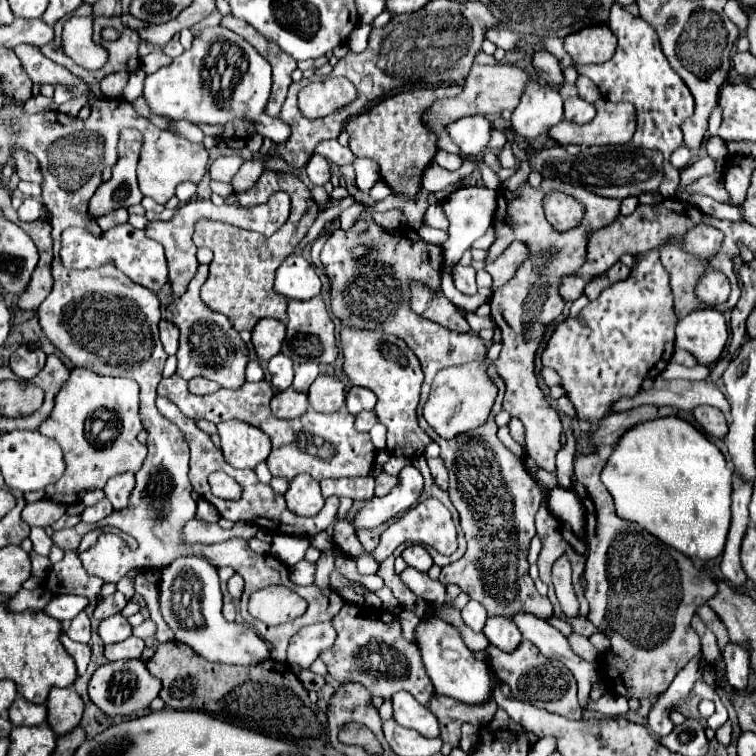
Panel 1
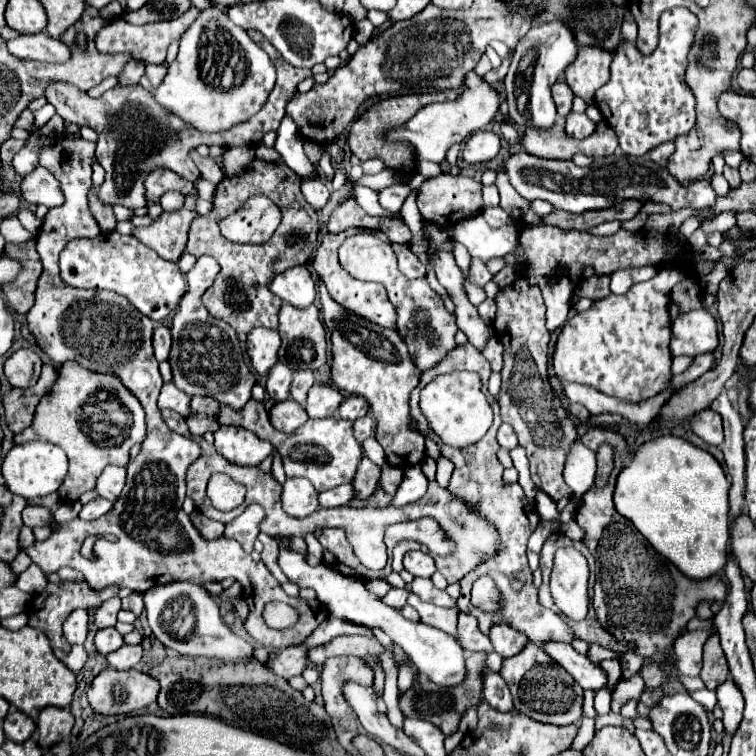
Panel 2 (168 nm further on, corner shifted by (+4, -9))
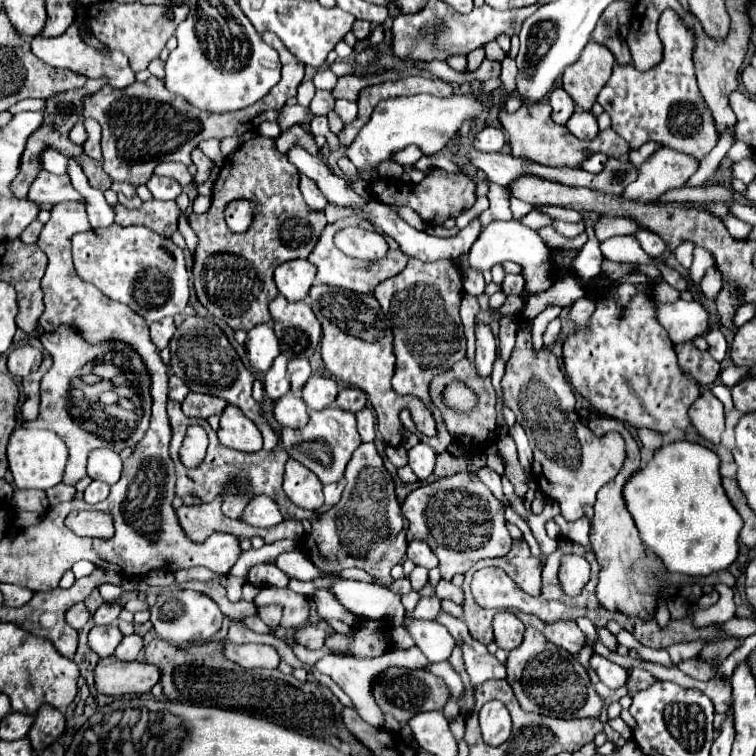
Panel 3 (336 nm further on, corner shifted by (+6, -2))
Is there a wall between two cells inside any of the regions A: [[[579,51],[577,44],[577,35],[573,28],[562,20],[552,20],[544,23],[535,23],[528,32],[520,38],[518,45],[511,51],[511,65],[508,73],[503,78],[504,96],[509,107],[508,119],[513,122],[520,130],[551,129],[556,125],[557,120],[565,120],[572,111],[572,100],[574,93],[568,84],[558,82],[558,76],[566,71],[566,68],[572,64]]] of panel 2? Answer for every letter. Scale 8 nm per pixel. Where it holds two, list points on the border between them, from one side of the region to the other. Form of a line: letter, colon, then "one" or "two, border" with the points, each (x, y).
A: two, border (557, 81), (551, 87), (550, 93), (560, 119)

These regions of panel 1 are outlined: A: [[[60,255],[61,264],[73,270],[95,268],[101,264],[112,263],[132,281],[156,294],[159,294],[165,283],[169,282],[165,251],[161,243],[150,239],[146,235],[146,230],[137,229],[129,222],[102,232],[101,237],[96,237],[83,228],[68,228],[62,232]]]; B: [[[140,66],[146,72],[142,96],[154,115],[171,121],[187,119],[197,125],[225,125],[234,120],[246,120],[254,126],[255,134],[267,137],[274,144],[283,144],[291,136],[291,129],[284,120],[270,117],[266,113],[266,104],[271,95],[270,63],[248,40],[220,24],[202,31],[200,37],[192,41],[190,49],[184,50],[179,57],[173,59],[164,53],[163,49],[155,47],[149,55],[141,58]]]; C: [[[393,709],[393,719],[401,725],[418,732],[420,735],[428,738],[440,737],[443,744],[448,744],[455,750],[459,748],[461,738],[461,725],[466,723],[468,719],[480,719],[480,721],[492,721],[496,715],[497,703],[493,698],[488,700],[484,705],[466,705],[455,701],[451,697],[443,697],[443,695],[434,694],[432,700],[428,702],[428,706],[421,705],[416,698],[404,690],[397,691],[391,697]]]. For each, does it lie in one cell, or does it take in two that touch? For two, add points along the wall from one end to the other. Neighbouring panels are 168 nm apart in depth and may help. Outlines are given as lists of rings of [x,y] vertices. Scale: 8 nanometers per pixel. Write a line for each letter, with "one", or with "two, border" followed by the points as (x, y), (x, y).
A: one
B: two, border (173, 60), (167, 65), (146, 74)
C: two, border (428, 706), (427, 708), (437, 720), (440, 736)

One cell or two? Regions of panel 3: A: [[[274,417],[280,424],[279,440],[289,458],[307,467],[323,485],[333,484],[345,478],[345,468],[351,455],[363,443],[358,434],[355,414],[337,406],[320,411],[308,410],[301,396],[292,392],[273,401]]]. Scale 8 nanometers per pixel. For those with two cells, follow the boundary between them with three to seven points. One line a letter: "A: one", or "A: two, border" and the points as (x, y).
A: two, border (309, 410), (307, 422), (303, 426), (297, 428), (281, 426)

